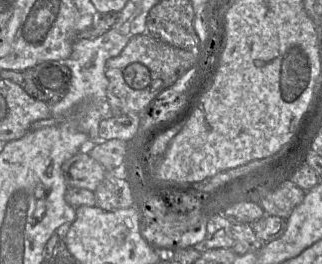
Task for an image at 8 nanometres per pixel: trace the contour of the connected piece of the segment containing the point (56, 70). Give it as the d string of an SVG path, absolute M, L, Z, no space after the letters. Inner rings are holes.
M59 61L42 62L22 72L23 89L32 98L48 105L62 100L71 82L70 69Z

